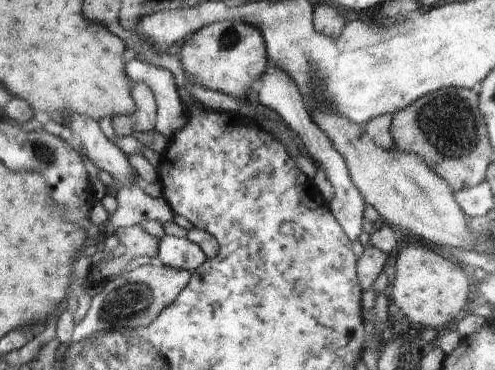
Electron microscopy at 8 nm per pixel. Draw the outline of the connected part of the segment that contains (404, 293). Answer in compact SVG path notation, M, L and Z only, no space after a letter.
M413 242L403 247L395 261L396 277L392 283L392 298L409 322L424 324L444 331L464 310L473 280L468 270L462 270L453 259L446 259L434 250Z

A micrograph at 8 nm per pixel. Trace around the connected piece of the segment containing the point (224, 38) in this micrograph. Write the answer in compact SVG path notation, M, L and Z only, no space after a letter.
M235 20L215 22L197 30L176 50L180 66L191 83L237 100L242 100L253 87L257 87L269 66L268 49L262 33L251 24Z

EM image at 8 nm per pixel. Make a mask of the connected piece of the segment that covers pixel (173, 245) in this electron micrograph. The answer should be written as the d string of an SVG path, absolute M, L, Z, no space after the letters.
M164 235L159 240L157 256L160 264L164 266L190 272L194 272L194 269L207 259L197 244L190 242L187 237L179 238L173 235Z

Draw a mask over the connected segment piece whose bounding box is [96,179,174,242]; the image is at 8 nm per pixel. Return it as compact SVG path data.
M140 179L132 180L128 186L118 186L117 208L114 214L107 216L101 222L102 236L96 236L97 241L104 241L115 234L118 228L139 225L143 220L170 222L173 220L173 210L164 198L154 198L144 192L144 183Z

